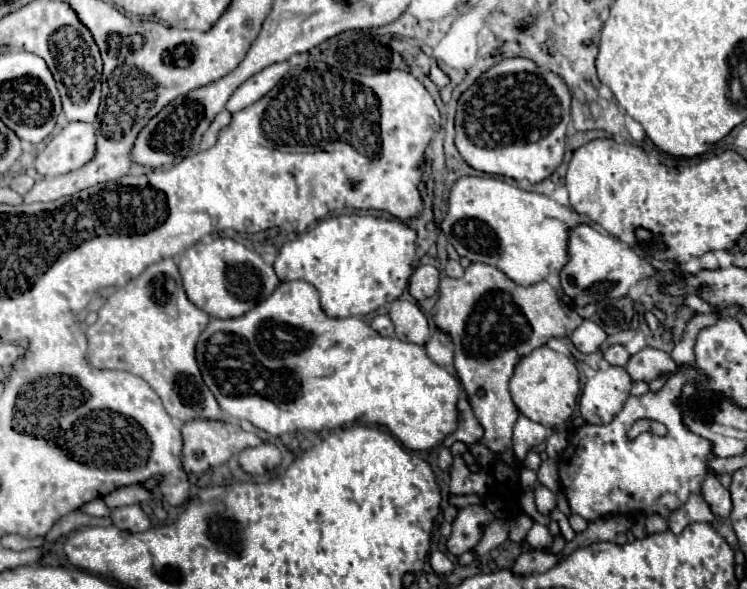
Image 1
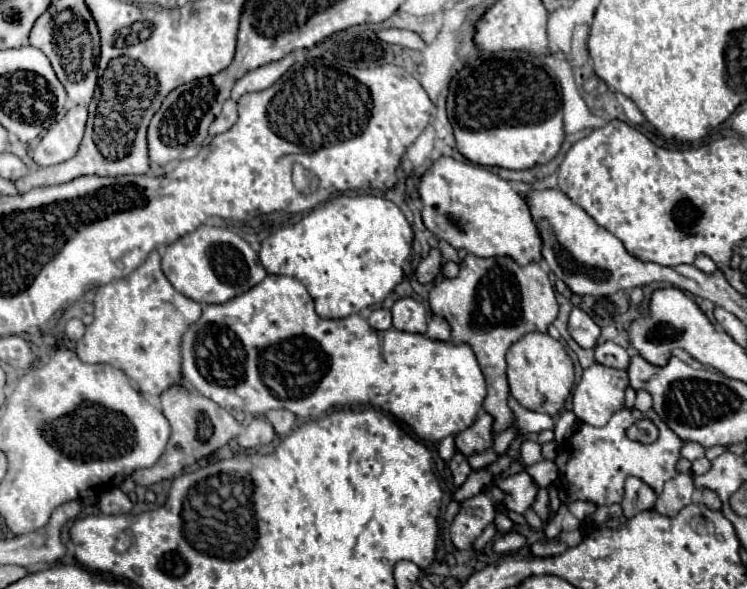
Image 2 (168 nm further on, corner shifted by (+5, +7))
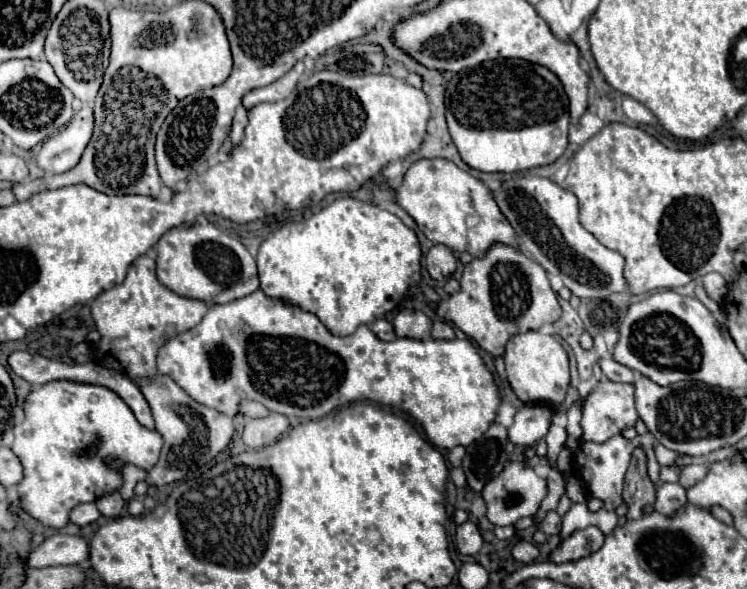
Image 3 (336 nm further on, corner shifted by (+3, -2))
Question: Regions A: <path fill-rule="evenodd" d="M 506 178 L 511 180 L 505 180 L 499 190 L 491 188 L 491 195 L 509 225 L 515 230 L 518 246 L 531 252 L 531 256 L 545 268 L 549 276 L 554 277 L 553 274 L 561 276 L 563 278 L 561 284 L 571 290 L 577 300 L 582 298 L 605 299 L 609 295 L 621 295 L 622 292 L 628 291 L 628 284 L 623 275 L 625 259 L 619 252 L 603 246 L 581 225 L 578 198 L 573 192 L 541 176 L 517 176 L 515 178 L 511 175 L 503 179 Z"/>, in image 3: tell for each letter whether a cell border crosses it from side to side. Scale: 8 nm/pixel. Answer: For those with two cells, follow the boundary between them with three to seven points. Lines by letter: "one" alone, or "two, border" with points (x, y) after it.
A: one

